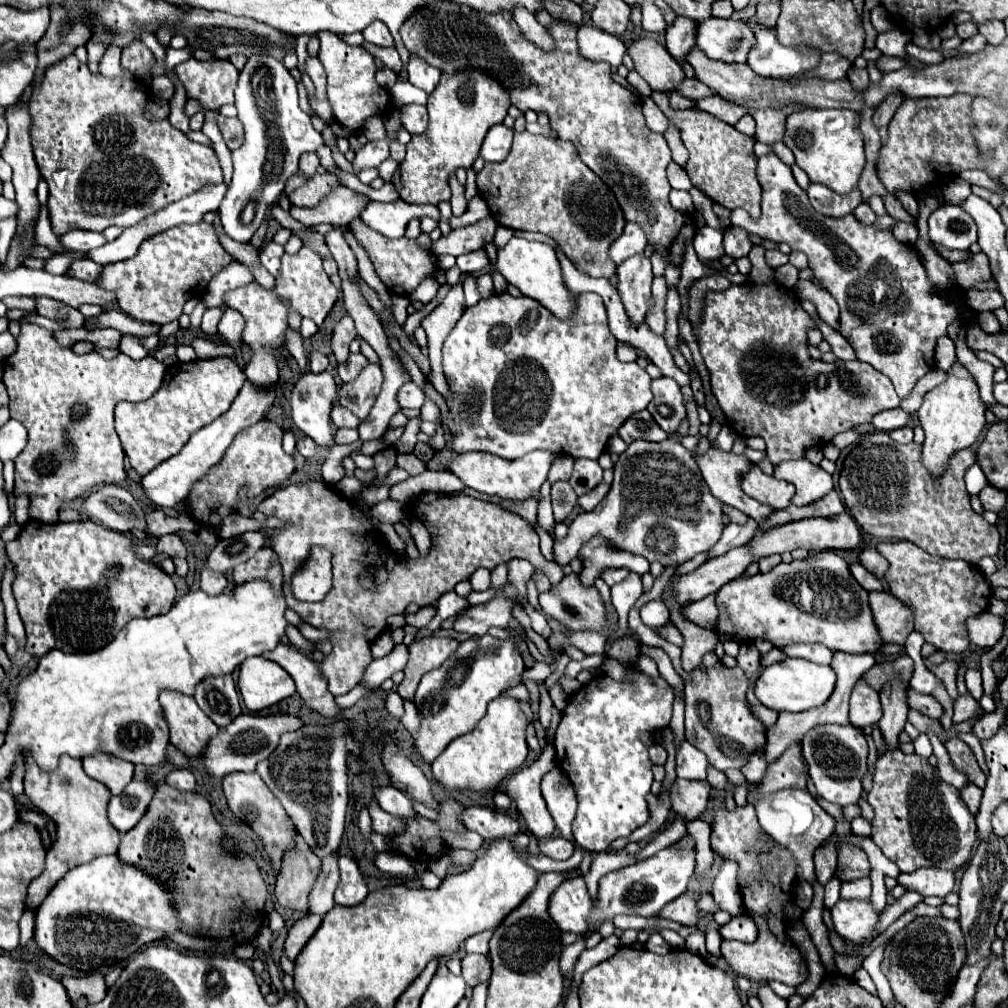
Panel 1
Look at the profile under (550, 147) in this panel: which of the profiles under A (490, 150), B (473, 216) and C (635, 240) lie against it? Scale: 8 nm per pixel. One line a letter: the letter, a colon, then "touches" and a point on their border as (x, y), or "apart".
A: touches (506, 155)
B: touches (485, 202)
C: touches (613, 244)

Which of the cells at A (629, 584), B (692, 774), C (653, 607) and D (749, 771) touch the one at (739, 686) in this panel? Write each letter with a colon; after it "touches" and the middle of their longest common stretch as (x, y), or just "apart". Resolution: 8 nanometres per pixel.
A: touches (630, 609)
B: touches (700, 750)
C: touches (639, 612)
D: touches (751, 756)

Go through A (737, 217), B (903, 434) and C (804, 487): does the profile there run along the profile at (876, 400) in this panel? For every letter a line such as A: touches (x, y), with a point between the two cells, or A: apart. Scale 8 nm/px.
A: touches (882, 374)
B: apart
C: touches (788, 460)

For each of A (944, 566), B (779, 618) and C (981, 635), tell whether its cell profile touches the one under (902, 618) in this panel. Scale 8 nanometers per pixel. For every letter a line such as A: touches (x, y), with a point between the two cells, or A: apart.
A: touches (906, 606)
B: touches (872, 619)
C: apart

